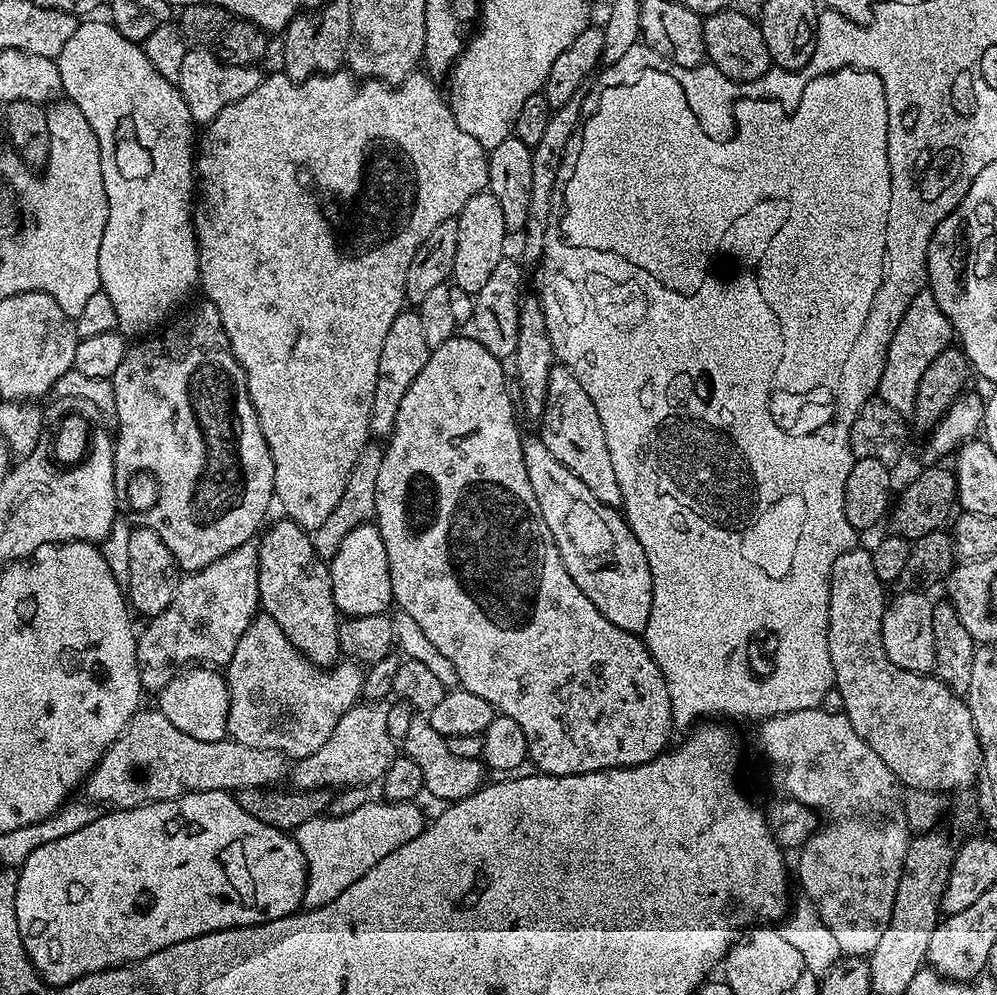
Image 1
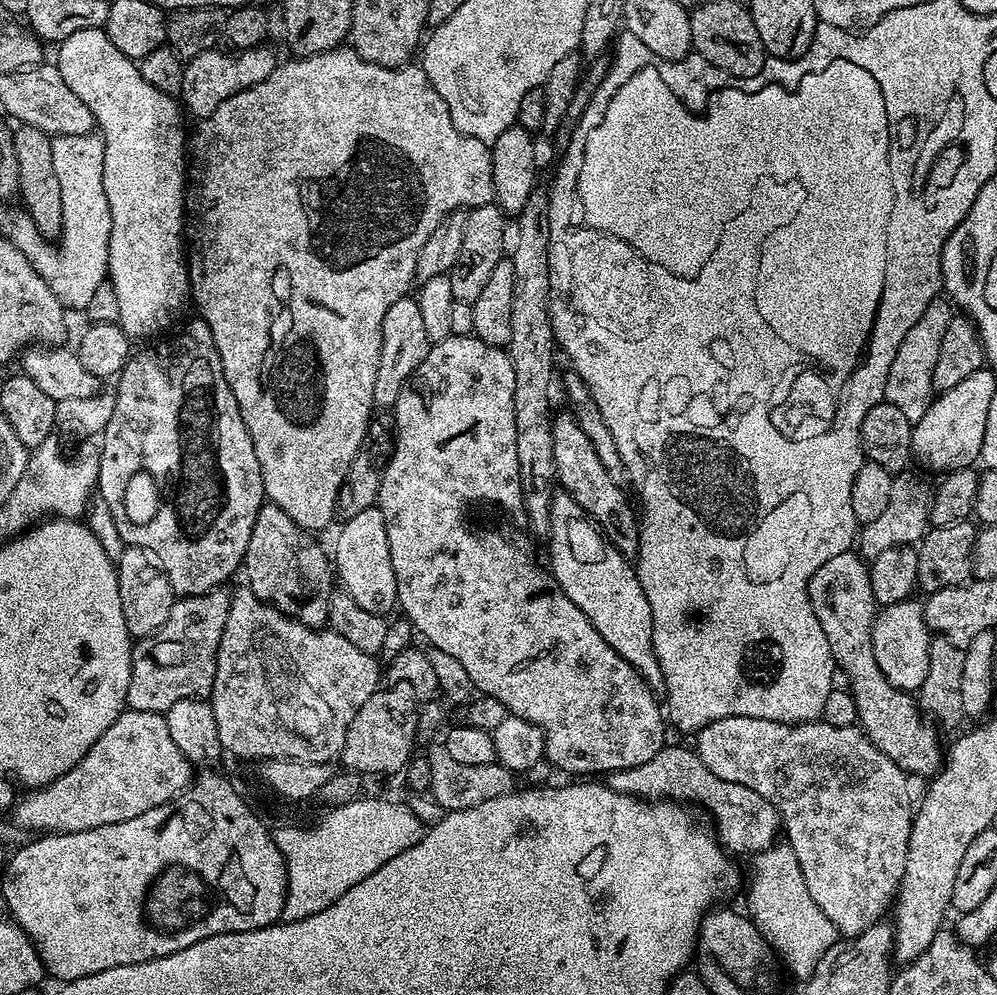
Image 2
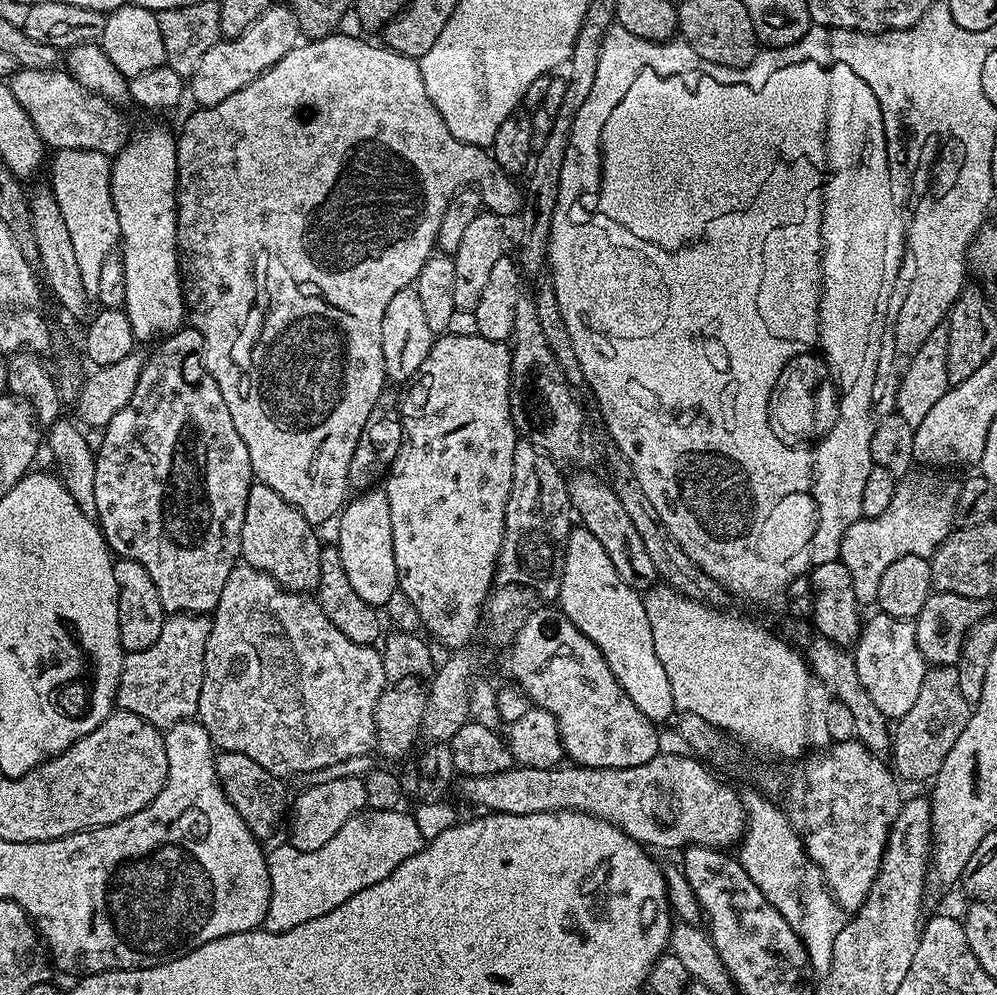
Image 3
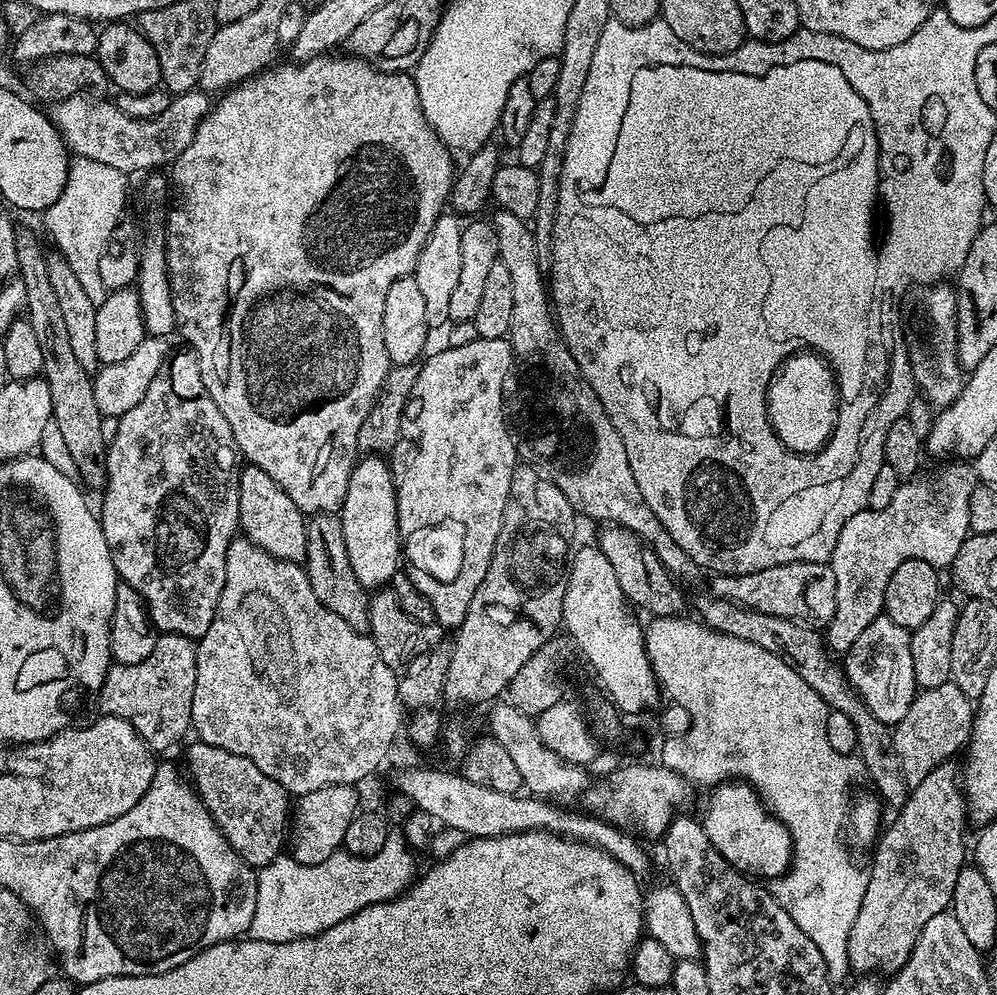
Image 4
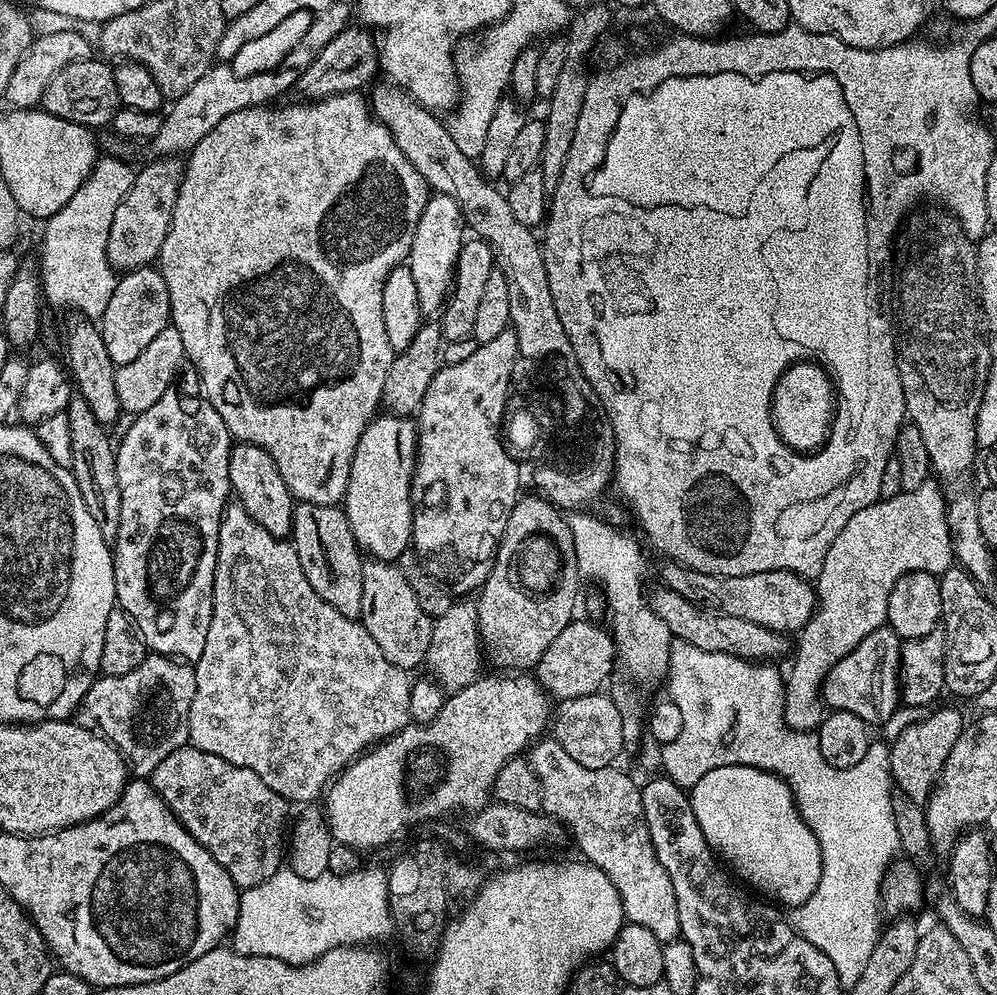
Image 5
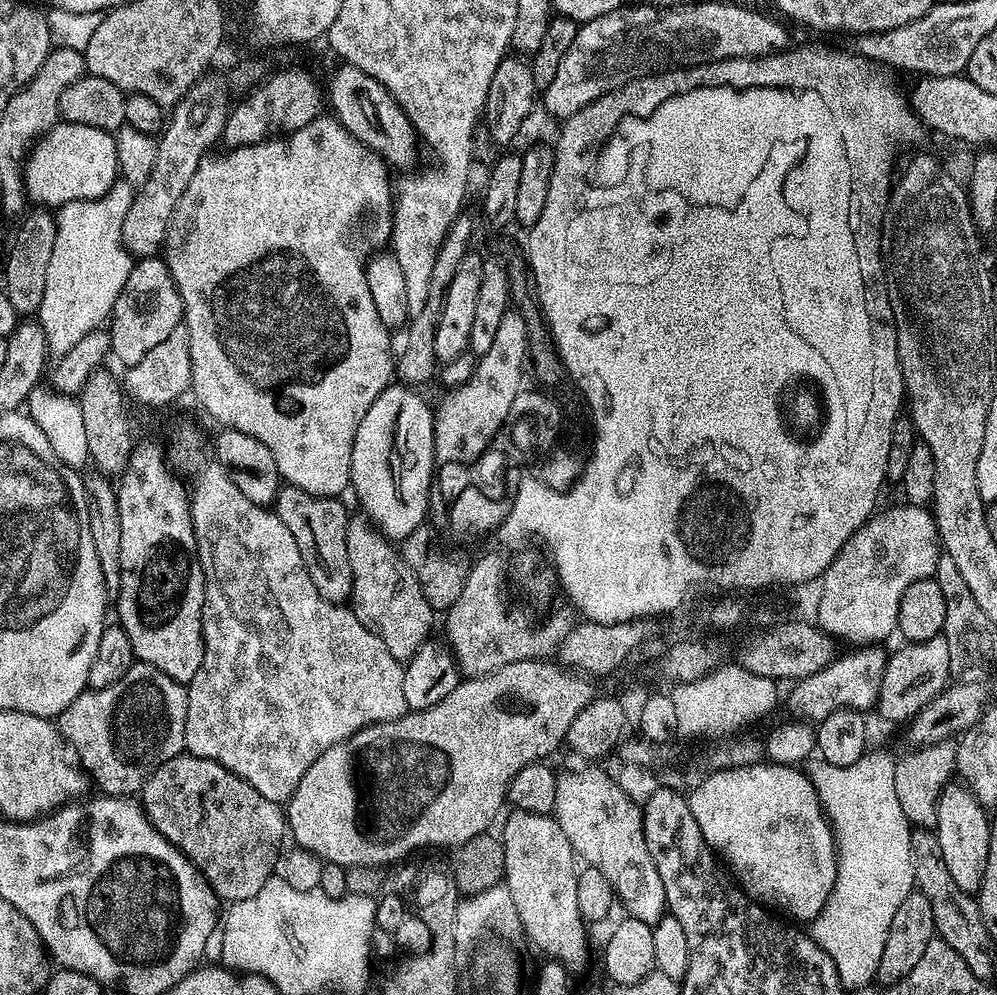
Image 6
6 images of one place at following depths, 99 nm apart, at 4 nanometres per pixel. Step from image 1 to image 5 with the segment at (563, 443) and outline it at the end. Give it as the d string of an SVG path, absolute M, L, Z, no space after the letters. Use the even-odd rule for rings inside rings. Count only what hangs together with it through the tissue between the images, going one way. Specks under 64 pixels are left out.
M663 586L657 588L657 592L650 596L653 612L666 622L677 641L698 646L698 650L721 652L753 662L776 662L779 656L788 652L789 637L783 632L758 626L758 622L746 618L730 618L730 614L722 614L714 608L699 608L694 602L682 598L682 594L674 594L674 590Z

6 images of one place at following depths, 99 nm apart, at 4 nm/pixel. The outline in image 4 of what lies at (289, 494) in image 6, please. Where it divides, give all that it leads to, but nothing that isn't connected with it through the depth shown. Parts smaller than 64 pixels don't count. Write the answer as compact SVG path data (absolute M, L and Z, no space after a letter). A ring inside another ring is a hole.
M322 512L308 520L306 571L310 586L314 586L314 595L318 597L318 602L322 602L322 606L326 606L326 610L338 614L338 618L342 618L342 622L348 623L354 630L370 633L370 592L360 585L358 578L354 578L339 515Z

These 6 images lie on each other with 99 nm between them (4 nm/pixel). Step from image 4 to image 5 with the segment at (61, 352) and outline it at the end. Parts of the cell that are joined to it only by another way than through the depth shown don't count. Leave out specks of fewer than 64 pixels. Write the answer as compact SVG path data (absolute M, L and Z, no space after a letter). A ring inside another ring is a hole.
M78 394L70 400L66 415L70 422L70 454L72 455L72 477L78 482L78 494L90 510L90 518L102 530L102 538L115 541L118 534L118 522L122 522L122 498L118 490L118 470L116 469L116 450L114 440L107 436L105 425L94 418L90 406Z

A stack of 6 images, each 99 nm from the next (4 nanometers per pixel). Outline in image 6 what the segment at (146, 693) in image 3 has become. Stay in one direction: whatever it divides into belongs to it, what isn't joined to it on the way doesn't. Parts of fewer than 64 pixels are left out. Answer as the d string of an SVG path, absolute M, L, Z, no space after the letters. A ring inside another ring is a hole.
M136 662L125 676L118 678L114 686L105 688L88 688L58 717L58 727L64 740L76 752L76 759L81 768L100 787L105 796L135 797L145 782L170 758L181 755L185 751L184 735L186 734L186 706L188 705L188 689L185 685L168 677L162 670L153 665Z

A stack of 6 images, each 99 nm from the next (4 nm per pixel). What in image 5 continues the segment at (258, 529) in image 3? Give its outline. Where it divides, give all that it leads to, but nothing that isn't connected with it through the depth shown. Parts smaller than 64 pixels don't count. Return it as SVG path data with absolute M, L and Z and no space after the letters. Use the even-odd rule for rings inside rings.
M233 443L228 477L235 499L250 514L250 518L254 518L258 526L262 526L262 530L270 530L270 534L281 538L291 537L294 497L286 482L282 482L282 474L278 474L274 458L270 458L270 454L262 450L262 446Z

